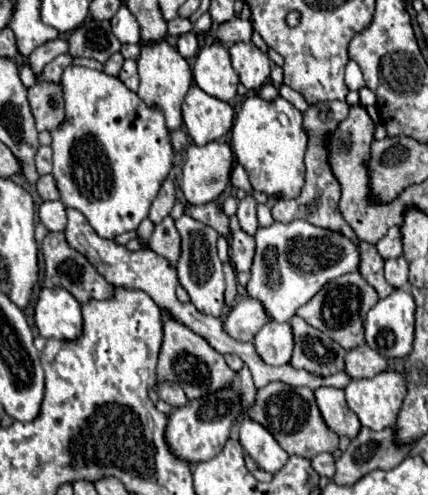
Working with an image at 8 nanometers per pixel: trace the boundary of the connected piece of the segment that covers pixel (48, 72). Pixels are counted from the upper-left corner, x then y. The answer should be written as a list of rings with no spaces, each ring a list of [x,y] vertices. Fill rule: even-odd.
[[[67,52],[65,56],[57,56],[53,62],[49,62],[43,70],[43,74],[39,76],[41,82],[59,82],[61,80],[61,72],[73,64],[73,56]]]

